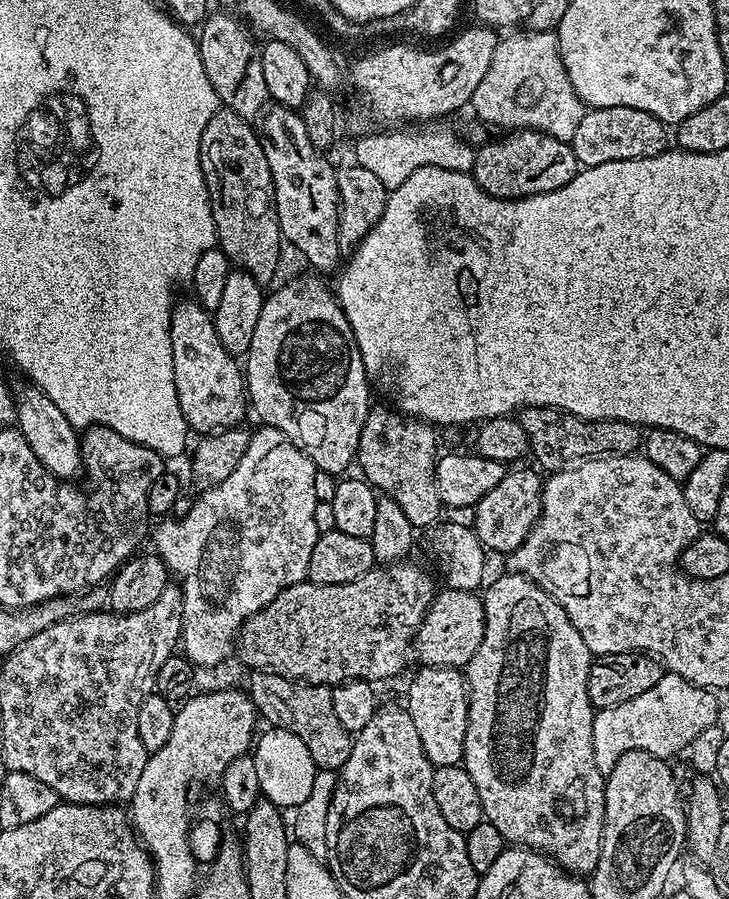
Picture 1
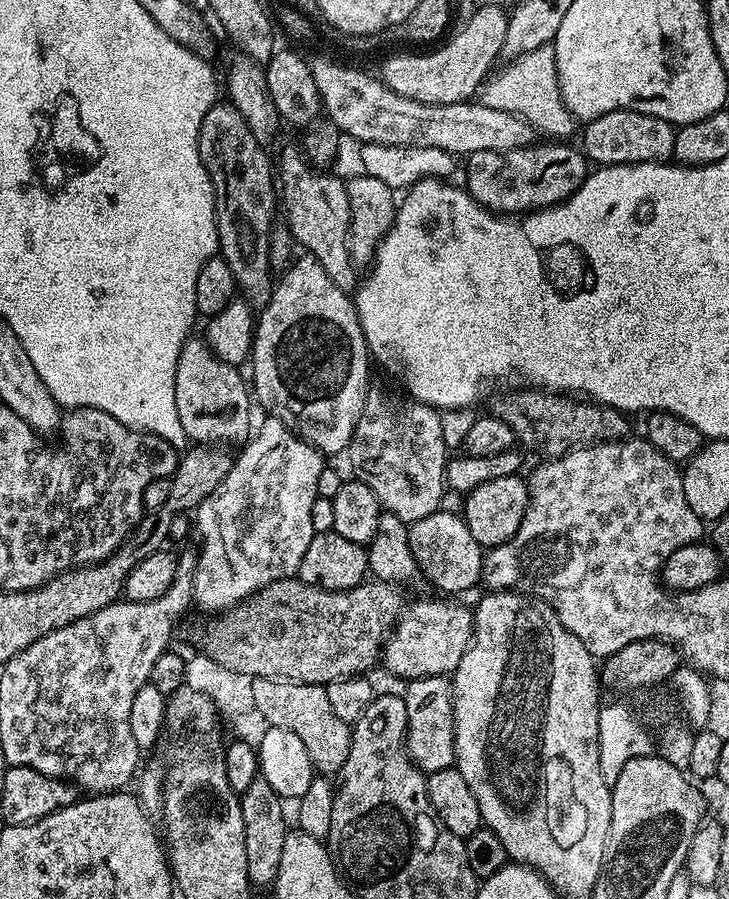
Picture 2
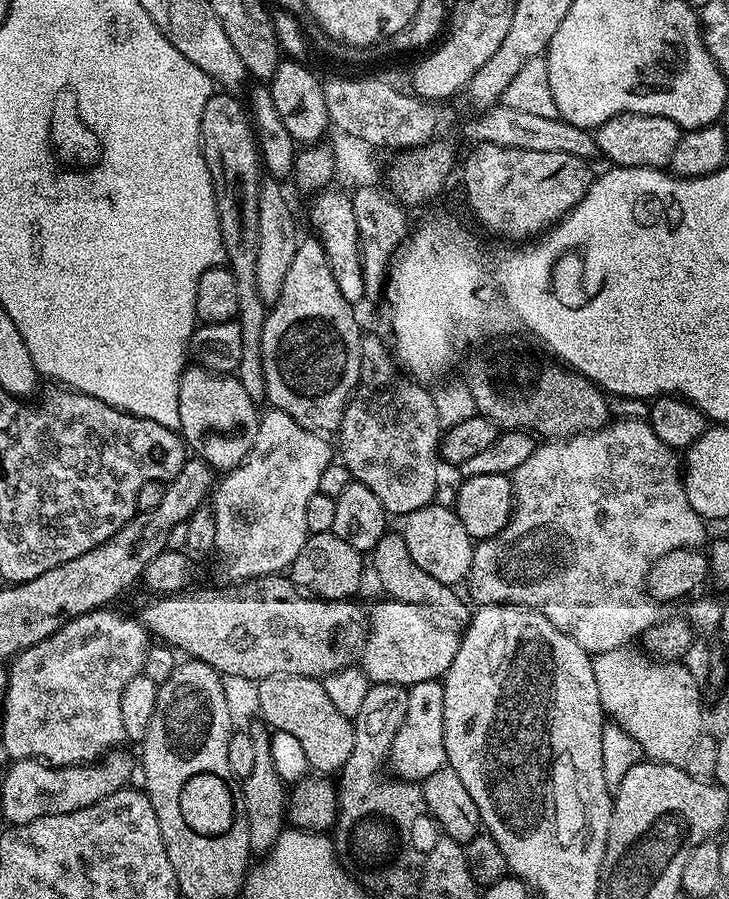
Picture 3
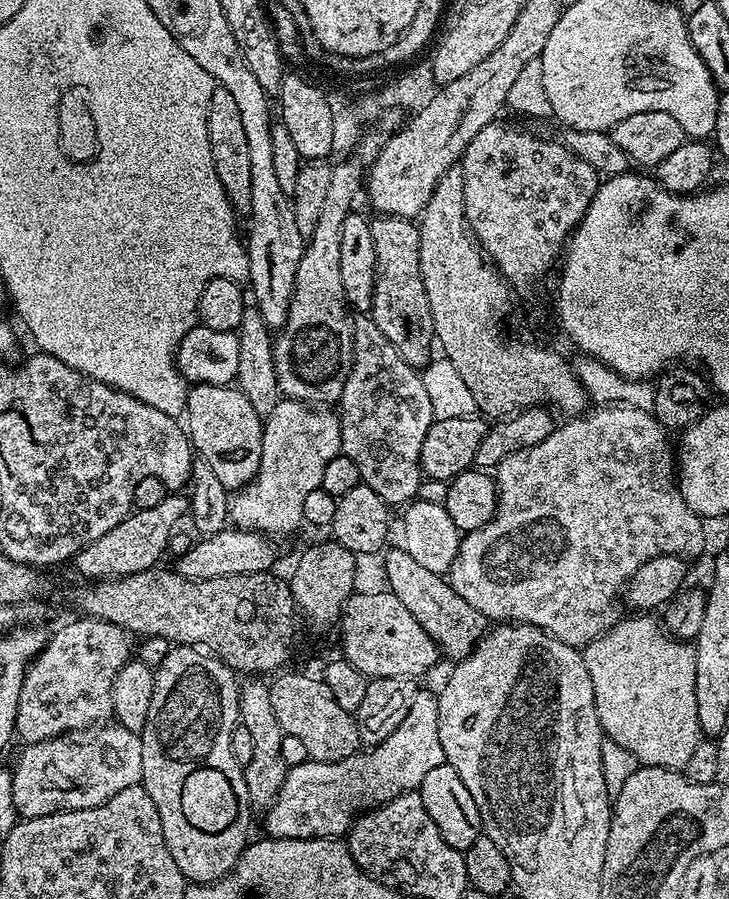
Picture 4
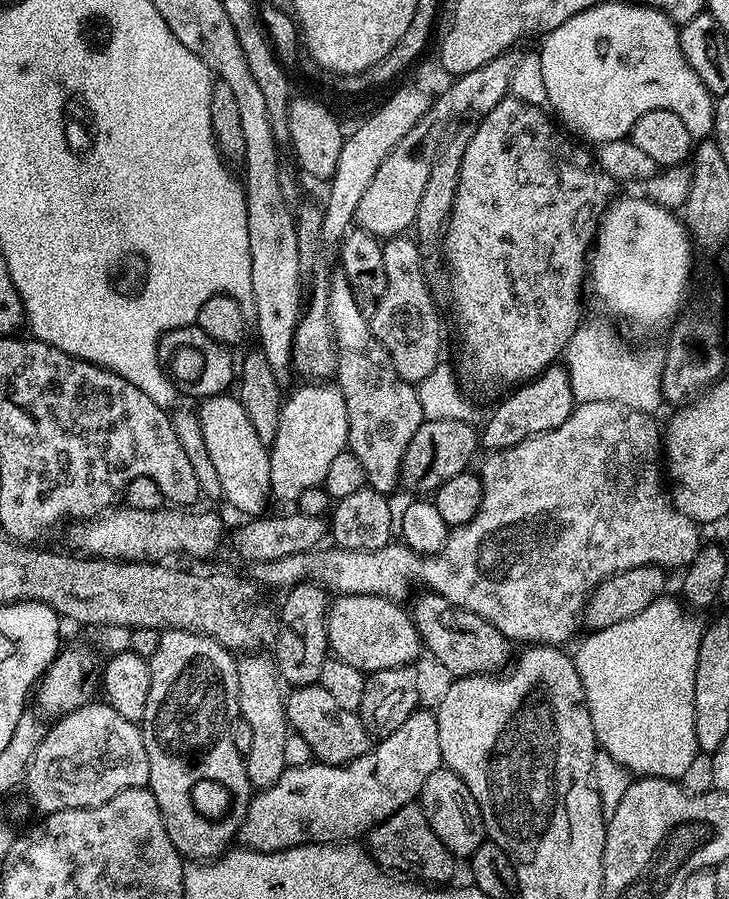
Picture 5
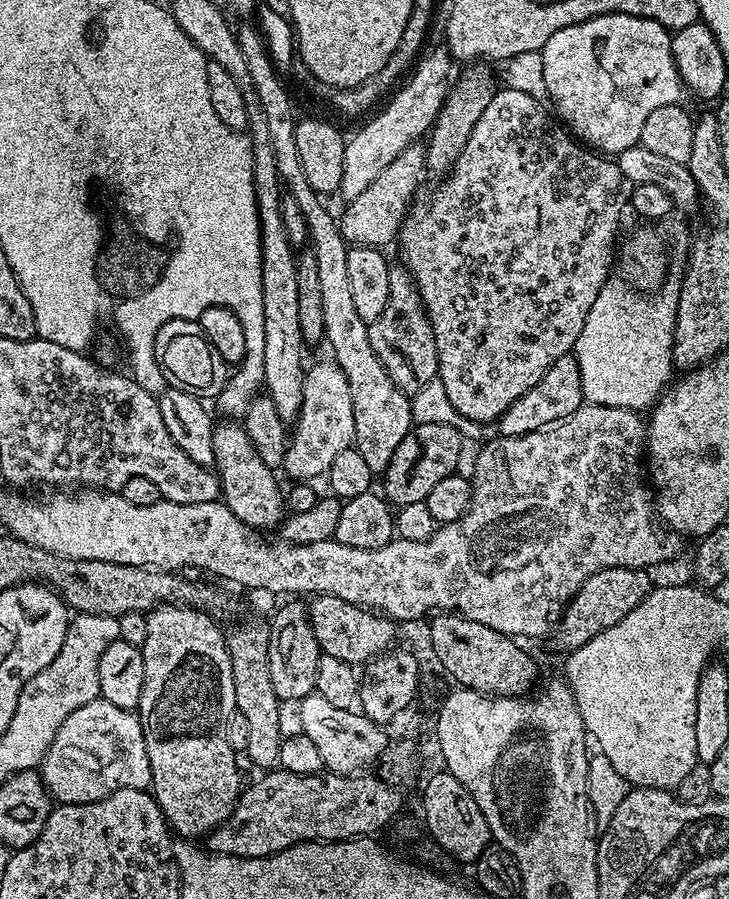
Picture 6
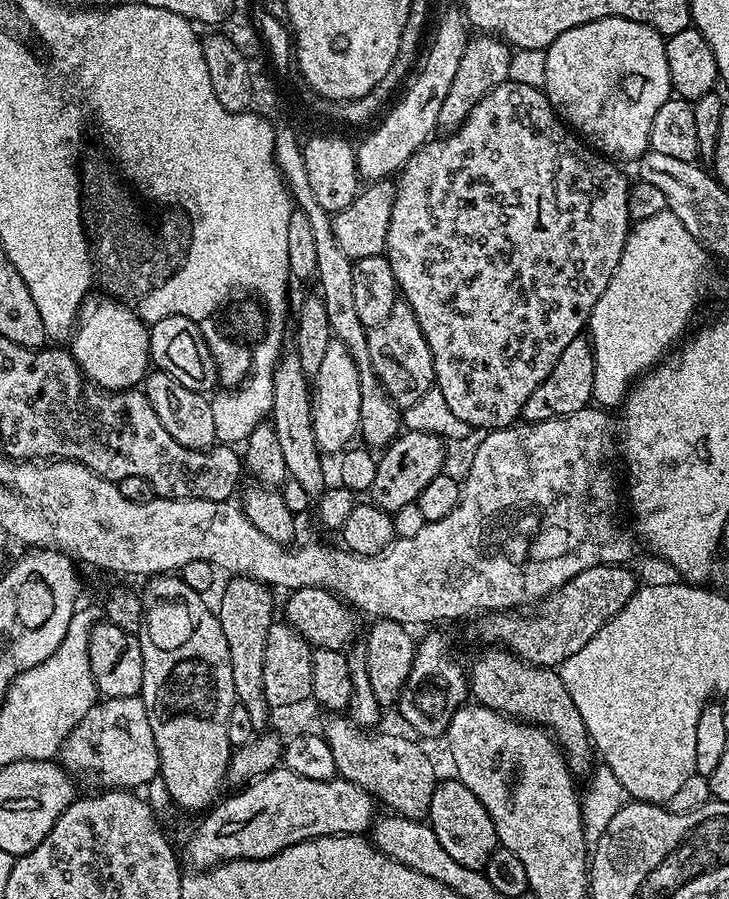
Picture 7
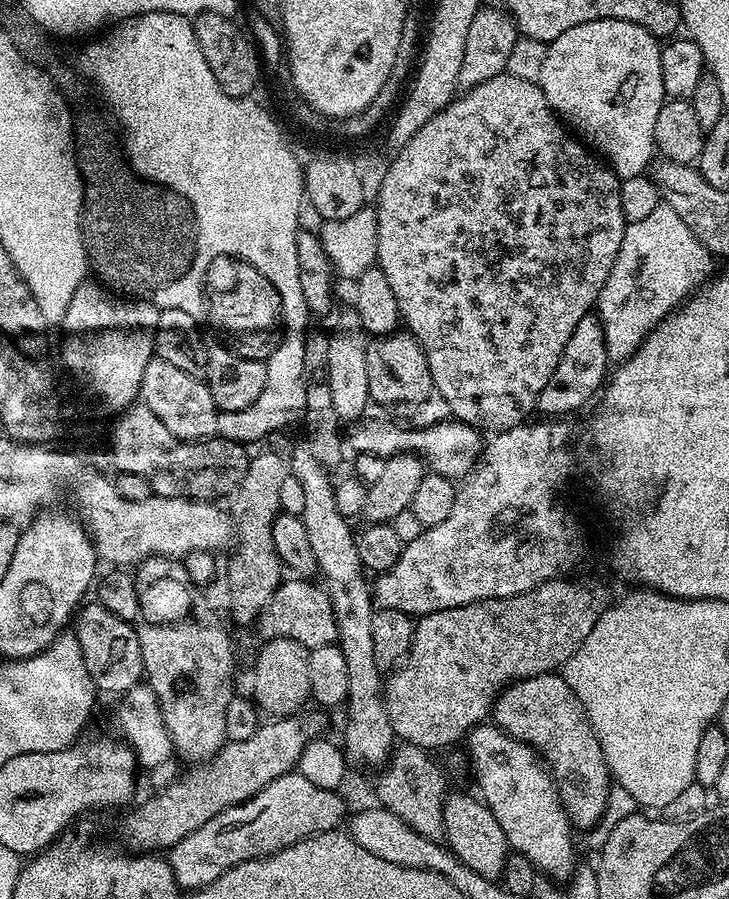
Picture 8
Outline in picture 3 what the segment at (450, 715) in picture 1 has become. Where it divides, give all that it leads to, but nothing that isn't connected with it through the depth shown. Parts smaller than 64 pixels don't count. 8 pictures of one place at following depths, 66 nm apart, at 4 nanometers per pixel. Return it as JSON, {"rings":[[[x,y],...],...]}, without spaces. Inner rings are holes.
{"rings":[[[440,680],[418,682],[408,688],[406,718],[398,730],[388,755],[388,764],[399,779],[422,782],[434,774],[434,770],[445,767],[446,742],[444,741],[444,685]]]}

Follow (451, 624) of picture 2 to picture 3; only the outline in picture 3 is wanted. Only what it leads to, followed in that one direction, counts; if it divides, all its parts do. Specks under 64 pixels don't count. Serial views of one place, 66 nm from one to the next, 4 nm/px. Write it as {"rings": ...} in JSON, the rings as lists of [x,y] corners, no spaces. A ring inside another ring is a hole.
{"rings":[[[391,598],[381,601],[367,613],[364,646],[358,657],[359,667],[364,669],[369,680],[373,684],[411,686],[444,677],[458,654],[461,637],[453,629],[436,623],[416,604]]]}

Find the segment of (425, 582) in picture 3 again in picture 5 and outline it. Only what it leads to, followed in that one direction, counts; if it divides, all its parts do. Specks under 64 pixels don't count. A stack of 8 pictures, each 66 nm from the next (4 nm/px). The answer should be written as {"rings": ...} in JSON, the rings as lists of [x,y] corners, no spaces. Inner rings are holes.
{"rings":[[[425,591],[423,595],[410,608],[412,623],[416,626],[416,633],[420,635],[420,643],[427,655],[429,652],[449,672],[449,677],[496,674],[509,663],[510,641],[494,626],[490,626],[486,618],[454,606],[437,592]]]}

